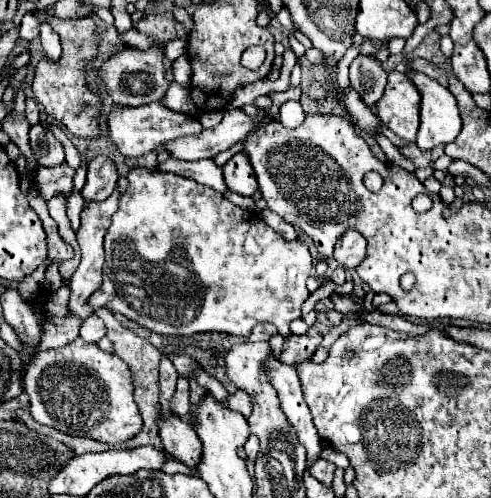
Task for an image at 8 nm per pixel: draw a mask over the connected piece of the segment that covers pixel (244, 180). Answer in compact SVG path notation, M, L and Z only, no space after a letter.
M235 154L225 166L223 166L223 178L231 192L237 192L241 196L251 196L259 186L253 174L253 168L243 154Z

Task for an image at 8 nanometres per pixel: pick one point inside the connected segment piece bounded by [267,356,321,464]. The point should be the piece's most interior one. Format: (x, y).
(286, 381)

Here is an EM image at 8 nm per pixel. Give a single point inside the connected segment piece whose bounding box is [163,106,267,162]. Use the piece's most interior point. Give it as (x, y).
(235, 125)

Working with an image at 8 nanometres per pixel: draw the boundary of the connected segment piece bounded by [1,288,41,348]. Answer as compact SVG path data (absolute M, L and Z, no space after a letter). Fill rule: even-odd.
M7 288L7 292L1 296L5 322L11 324L11 328L17 332L17 338L25 346L39 346L41 342L41 320L33 314L31 306L21 300L17 288Z

